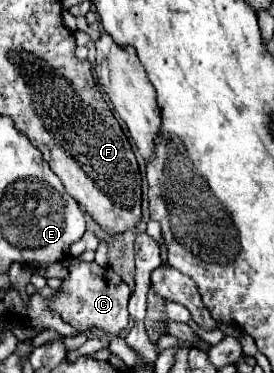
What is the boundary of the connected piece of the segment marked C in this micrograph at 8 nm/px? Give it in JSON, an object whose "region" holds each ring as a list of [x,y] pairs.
{"region":[[[78,262],[70,266],[70,272],[62,280],[62,286],[56,290],[54,296],[48,298],[48,306],[78,332],[88,332],[90,328],[98,328],[112,336],[118,336],[124,332],[130,320],[126,308],[129,299],[128,284],[114,270],[106,266],[98,266],[96,262]]]}

